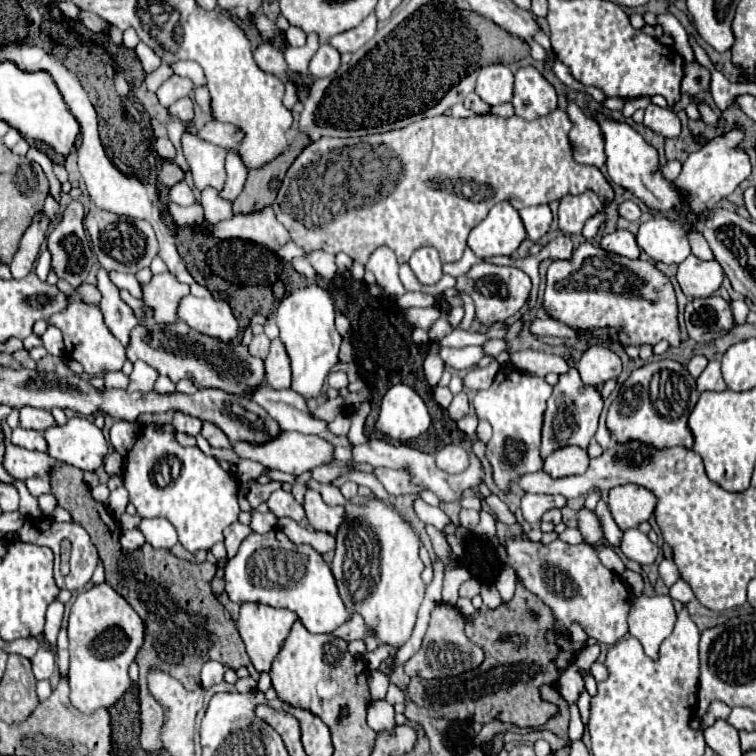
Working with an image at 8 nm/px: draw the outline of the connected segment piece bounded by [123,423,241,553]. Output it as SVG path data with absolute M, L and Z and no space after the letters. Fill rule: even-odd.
M161 423L159 427L155 425L143 425L139 431L139 437L133 445L133 449L127 453L127 461L125 461L125 471L123 471L123 485L129 491L129 501L135 505L139 517L165 517L173 523L173 527L177 529L179 535L179 543L195 553L199 549L211 549L217 541L223 541L223 529L227 525L231 525L233 521L237 521L239 515L239 503L237 503L237 481L233 475L229 475L227 471L221 469L219 461L215 457L207 457L205 453L201 453L199 447L181 447L173 435L171 435L171 423ZM163 459L179 459L181 467L179 467L179 475L171 477L171 479L163 479L163 475L159 473L157 465Z

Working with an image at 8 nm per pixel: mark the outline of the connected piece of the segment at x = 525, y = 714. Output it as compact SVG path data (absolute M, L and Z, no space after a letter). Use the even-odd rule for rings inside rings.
M517 581L517 593L509 603L503 603L495 609L487 609L483 615L479 615L473 623L465 625L465 633L467 637L483 649L485 659L477 669L471 669L467 673L461 673L457 677L445 677L445 679L419 679L413 677L411 683L407 685L407 693L413 699L413 703L417 703L419 707L427 709L431 717L443 717L443 719L469 719L469 721L477 721L477 723L489 723L493 719L499 719L503 723L511 723L517 727L533 727L539 729L543 727L553 715L559 713L559 707L555 703L549 703L545 699L541 699L541 685L555 685L559 675L575 661L577 653L581 649L585 649L585 643L575 643L569 639L561 639L563 635L555 631L555 617L551 613L551 609L533 593L529 593L519 581ZM529 611L537 613L537 619L533 619L529 615ZM509 631L517 631L523 633L527 637L527 643L517 649L513 643L501 643L499 635L501 633L509 633Z

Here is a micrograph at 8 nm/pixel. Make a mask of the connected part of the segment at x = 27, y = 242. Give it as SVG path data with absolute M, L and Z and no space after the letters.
M37 211L33 215L31 225L25 229L25 233L21 237L21 243L19 243L19 249L13 255L13 261L9 263L11 273L13 273L15 279L23 279L33 269L33 263L35 263L35 259L39 255L39 247L45 241L49 223L51 221L45 215L45 211Z

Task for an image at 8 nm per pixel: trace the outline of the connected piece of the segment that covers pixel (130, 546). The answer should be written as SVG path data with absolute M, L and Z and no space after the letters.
M129 529L129 531L123 531L119 541L127 551L135 551L145 543L145 537L143 537L143 533L139 529Z

